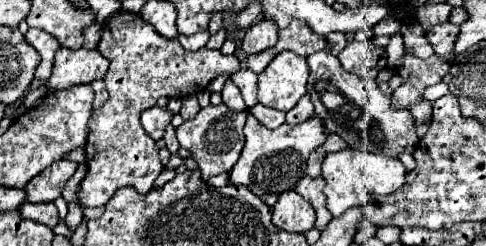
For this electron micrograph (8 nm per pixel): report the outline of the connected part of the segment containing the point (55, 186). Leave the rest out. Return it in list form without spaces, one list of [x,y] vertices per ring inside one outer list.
[[[59,160],[59,162],[51,164],[39,176],[29,180],[29,184],[25,188],[27,200],[29,202],[53,202],[53,200],[57,200],[61,196],[63,186],[75,174],[75,170],[77,170],[77,162],[71,162],[71,160]]]

